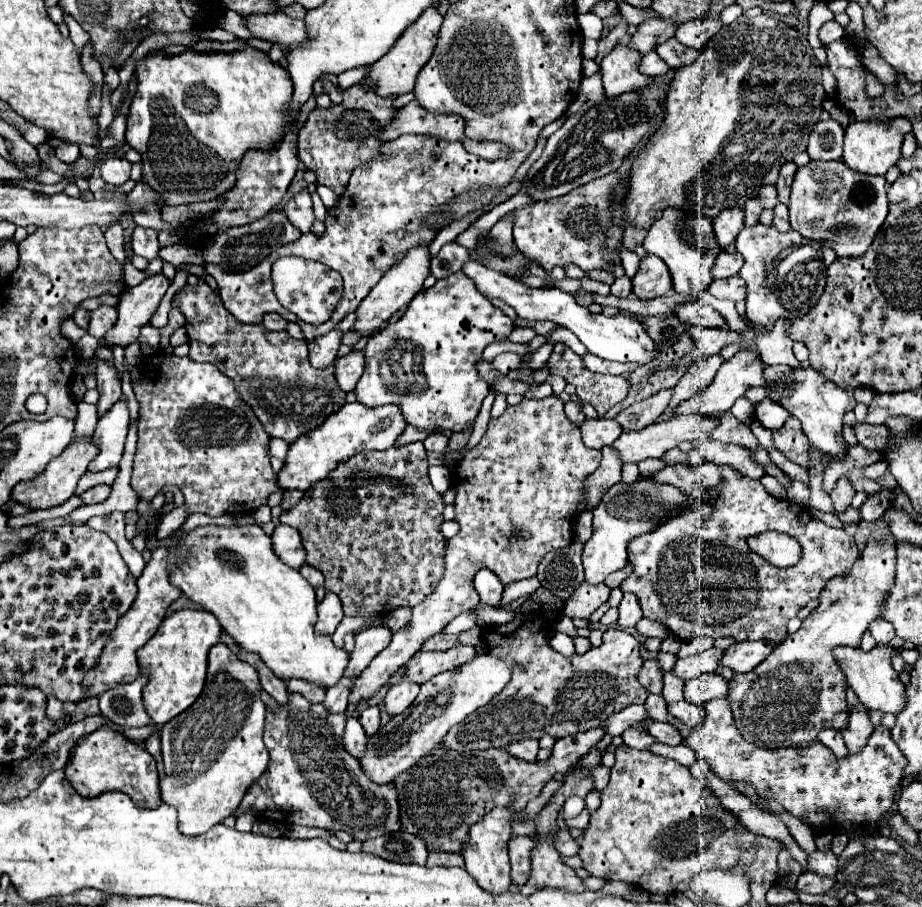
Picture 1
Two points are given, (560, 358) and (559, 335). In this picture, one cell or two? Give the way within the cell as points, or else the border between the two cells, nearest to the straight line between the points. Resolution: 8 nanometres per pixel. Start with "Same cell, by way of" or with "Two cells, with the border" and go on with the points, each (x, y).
Two cells, with the border (554, 345), (558, 343), (563, 343), (565, 344), (565, 346), (571, 348), (571, 350), (573, 350), (575, 354), (578, 354), (582, 357)

